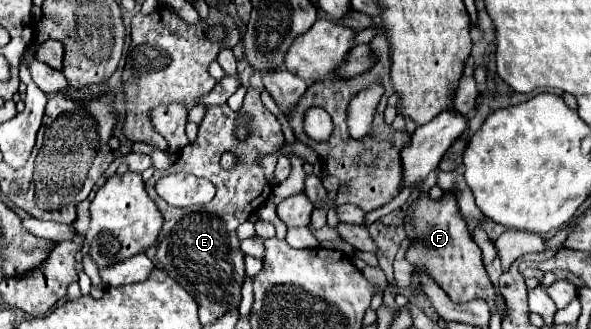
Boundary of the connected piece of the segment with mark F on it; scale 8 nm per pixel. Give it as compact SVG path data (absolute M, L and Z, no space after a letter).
M453 193L445 195L439 201L431 201L427 195L421 195L417 199L417 209L415 209L415 233L417 237L413 239L411 249L407 251L407 259L415 265L415 267L431 267L431 275L433 281L449 295L451 301L455 303L469 303L473 299L483 299L487 303L495 303L497 299L497 291L483 267L481 261L481 249L477 247L477 243L471 237L471 231L467 229L467 223L463 221L461 213L459 213L459 205L457 205L457 197Z

